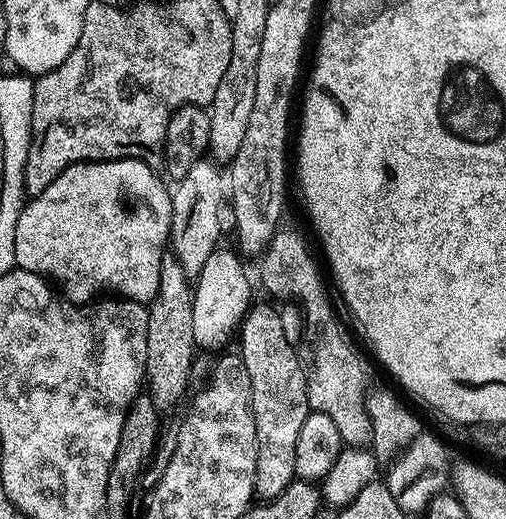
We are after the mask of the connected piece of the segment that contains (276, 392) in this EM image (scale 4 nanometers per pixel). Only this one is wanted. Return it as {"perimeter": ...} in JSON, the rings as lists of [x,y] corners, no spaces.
{"perimeter":[[[252,305],[244,318],[241,327],[241,338],[243,334],[243,350],[241,349],[241,357],[245,368],[249,372],[249,380],[251,381],[251,411],[255,413],[255,431],[257,432],[257,448],[255,449],[255,492],[254,497],[259,500],[270,500],[281,496],[281,492],[285,492],[285,488],[290,482],[296,481],[295,473],[295,453],[297,452],[297,435],[301,433],[301,424],[305,424],[308,414],[312,413],[311,405],[307,399],[307,372],[305,369],[304,359],[301,357],[300,351],[293,347],[292,339],[285,336],[285,328],[281,328],[281,316],[276,307]]]}

